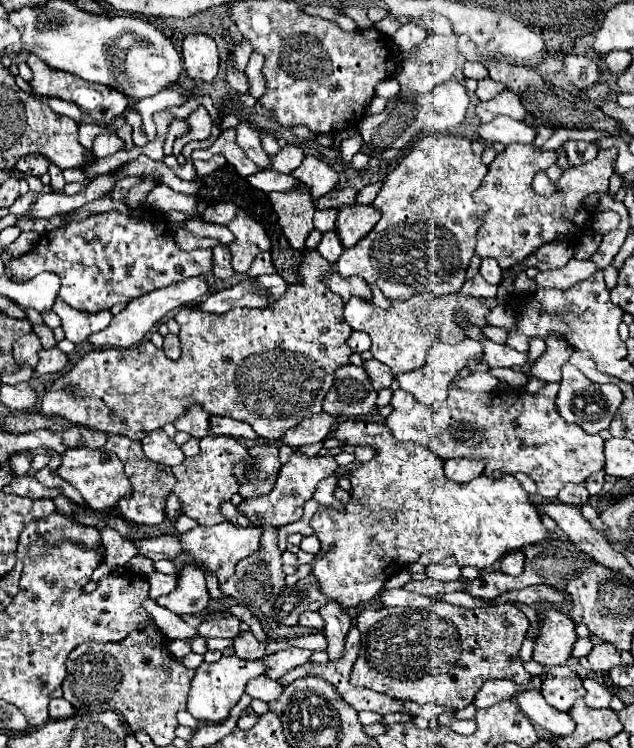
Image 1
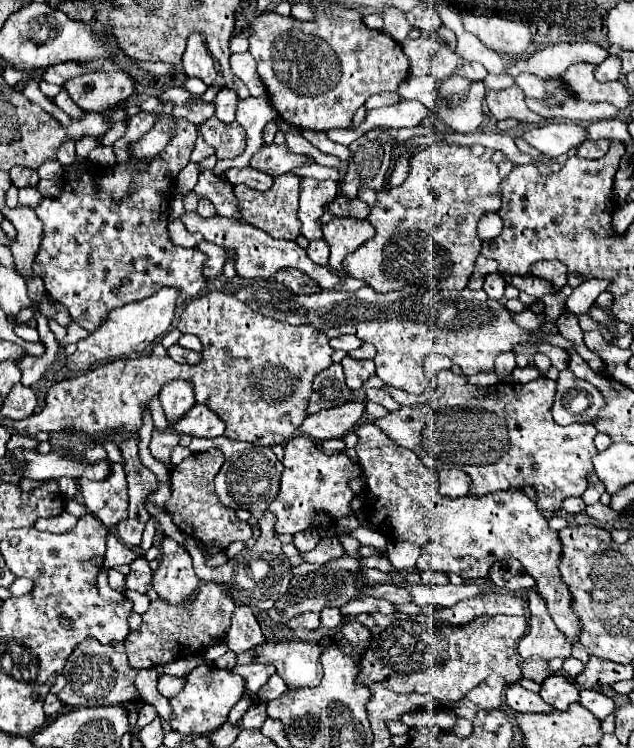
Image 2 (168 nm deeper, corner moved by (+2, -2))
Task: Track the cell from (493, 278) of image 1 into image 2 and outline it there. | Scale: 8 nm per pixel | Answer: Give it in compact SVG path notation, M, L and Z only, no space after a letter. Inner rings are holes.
M491 273L485 277L485 293L491 297L491 299L501 299L503 297L503 291L505 291L505 279L501 277L501 273Z

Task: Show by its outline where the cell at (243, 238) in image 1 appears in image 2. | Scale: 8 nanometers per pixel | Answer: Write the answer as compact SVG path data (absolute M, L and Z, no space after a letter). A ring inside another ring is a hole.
M201 169L197 185L193 187L193 191L197 195L209 199L215 205L215 209L217 209L217 213L221 217L235 217L235 219L239 219L239 215L235 215L235 197L231 195L231 191L233 191L231 183L225 183L225 181L217 179L211 171Z

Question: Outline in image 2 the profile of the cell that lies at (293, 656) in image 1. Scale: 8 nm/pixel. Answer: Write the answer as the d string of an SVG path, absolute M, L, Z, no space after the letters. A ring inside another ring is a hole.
M251 663L251 665L235 665L233 673L241 675L245 679L245 689L247 693L255 695L265 683L267 679L275 673L275 667L265 665L265 663Z

